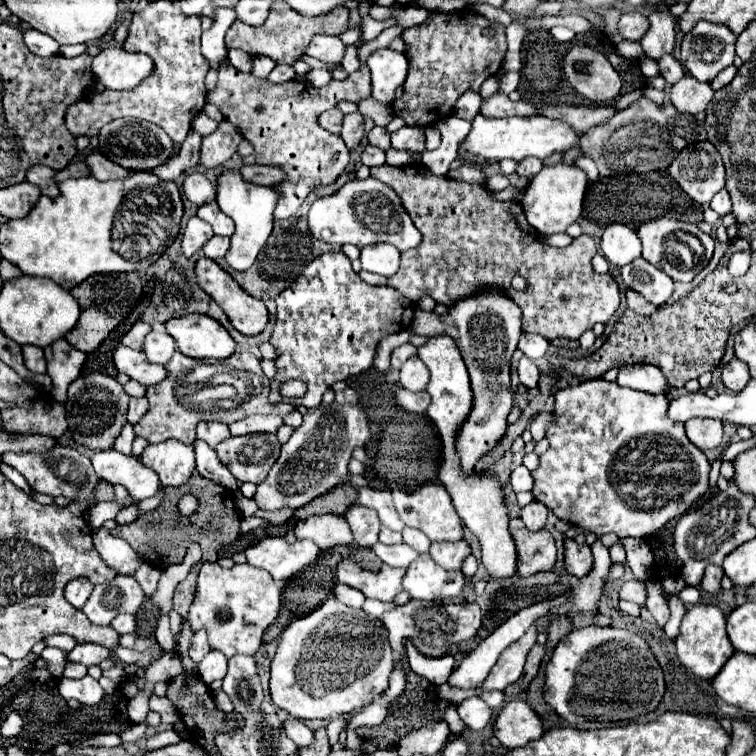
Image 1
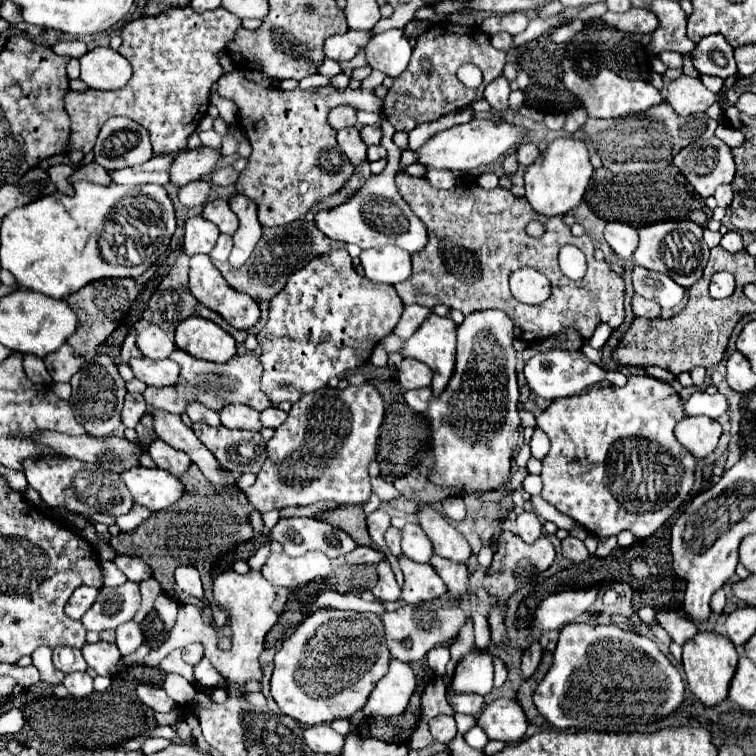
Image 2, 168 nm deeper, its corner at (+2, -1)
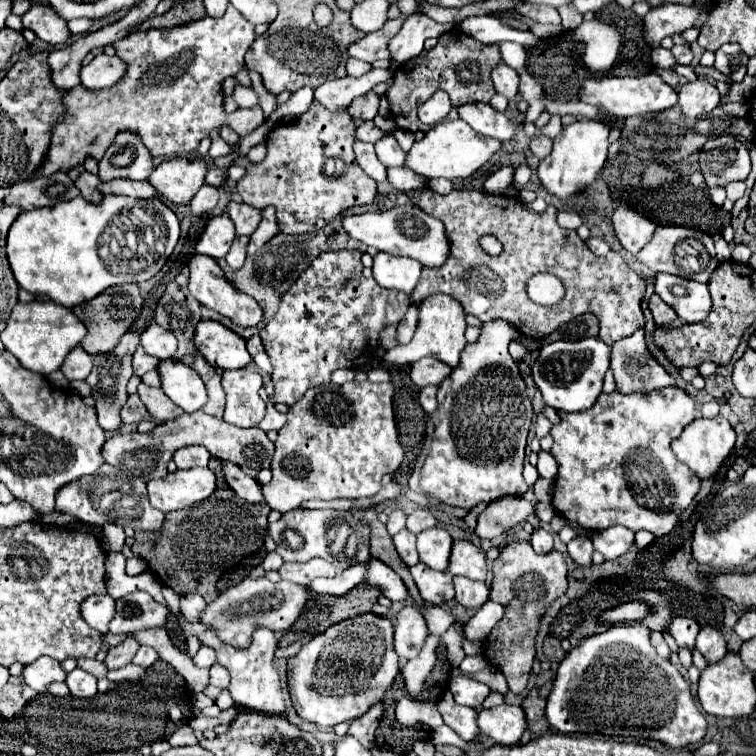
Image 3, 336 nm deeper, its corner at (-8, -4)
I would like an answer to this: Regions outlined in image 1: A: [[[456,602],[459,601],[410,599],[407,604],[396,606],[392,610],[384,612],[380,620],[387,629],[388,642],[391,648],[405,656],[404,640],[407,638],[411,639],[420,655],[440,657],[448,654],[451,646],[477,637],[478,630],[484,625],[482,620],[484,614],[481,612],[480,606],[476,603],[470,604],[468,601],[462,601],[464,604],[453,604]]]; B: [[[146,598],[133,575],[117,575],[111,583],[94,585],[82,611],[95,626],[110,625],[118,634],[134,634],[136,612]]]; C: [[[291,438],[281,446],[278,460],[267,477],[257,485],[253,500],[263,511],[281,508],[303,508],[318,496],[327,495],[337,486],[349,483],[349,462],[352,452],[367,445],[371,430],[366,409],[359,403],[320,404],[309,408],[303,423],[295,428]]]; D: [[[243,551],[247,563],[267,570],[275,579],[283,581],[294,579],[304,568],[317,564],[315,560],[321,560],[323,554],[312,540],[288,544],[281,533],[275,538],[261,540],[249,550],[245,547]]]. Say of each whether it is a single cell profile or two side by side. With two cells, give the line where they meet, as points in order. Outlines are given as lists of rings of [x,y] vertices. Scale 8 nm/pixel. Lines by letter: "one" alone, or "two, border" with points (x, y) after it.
A: one
B: two, border (135, 615), (133, 613), (119, 614), (110, 624)
C: one
D: one

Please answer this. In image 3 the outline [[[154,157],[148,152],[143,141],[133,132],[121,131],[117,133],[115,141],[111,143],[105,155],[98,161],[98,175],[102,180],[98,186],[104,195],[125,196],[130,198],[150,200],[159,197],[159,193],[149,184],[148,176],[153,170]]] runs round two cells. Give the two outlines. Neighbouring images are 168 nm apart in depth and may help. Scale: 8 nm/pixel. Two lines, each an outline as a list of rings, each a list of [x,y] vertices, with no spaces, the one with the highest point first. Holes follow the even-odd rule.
[[[133,132],[117,133],[105,155],[98,161],[98,175],[102,182],[126,178],[148,181],[153,170],[154,157],[143,141]]]
[[[121,178],[102,182],[98,186],[104,195],[125,196],[130,198],[150,200],[159,197],[159,193],[149,184],[149,181],[135,181]]]

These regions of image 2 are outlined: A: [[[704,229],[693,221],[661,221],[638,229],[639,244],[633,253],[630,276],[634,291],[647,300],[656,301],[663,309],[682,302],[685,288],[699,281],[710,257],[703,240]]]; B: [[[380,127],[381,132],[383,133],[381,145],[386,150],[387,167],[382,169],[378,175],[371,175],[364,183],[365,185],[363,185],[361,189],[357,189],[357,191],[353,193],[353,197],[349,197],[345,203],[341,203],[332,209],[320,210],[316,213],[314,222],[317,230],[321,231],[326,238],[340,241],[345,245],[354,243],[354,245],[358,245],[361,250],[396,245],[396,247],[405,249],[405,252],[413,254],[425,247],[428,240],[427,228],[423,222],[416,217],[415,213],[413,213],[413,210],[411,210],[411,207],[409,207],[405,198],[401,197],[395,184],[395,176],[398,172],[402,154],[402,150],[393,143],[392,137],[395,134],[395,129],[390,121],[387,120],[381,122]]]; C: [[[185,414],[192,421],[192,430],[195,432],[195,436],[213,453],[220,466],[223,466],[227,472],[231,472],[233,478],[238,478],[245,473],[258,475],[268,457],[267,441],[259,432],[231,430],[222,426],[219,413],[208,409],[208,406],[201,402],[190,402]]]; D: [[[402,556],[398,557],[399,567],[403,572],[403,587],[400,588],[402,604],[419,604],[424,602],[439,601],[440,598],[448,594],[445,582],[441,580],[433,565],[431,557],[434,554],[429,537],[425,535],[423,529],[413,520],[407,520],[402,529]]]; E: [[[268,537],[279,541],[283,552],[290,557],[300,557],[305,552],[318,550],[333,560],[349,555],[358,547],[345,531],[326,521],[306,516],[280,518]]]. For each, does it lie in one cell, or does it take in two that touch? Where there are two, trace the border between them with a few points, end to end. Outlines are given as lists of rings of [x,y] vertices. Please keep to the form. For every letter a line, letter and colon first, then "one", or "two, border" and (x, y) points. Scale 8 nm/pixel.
A: two, border (631, 263), (664, 272), (684, 288)
B: one
C: two, border (192, 424), (203, 421), (210, 425), (221, 426)
D: two, border (402, 556), (407, 556), (417, 562), (430, 562)
E: one

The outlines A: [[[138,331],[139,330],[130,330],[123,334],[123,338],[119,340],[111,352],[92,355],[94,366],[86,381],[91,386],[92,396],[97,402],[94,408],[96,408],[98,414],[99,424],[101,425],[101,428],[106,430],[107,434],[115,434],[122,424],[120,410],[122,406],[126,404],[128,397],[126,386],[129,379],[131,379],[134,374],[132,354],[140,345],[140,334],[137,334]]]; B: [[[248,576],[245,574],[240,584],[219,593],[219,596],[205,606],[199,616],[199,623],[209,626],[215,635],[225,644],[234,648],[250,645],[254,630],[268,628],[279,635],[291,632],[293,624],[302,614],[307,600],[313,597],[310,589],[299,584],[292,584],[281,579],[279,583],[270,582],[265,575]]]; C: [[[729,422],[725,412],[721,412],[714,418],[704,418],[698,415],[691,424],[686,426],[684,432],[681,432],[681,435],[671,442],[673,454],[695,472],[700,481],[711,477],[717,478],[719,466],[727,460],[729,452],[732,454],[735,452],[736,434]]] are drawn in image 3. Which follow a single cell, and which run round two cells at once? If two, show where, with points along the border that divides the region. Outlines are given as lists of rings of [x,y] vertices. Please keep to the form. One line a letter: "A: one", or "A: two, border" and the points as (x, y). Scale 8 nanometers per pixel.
A: one
B: one
C: one

